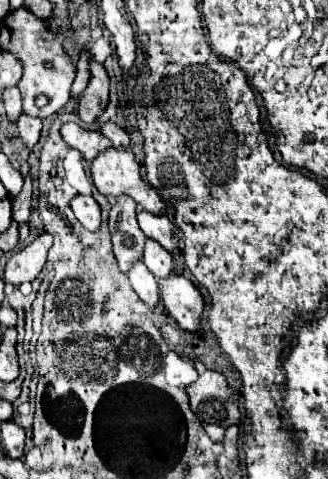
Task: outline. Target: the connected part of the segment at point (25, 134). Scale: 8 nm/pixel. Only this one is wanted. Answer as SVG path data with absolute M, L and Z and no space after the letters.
M22 114L18 118L18 132L20 132L20 138L26 144L26 148L32 150L32 146L38 142L38 138L42 134L42 120Z

